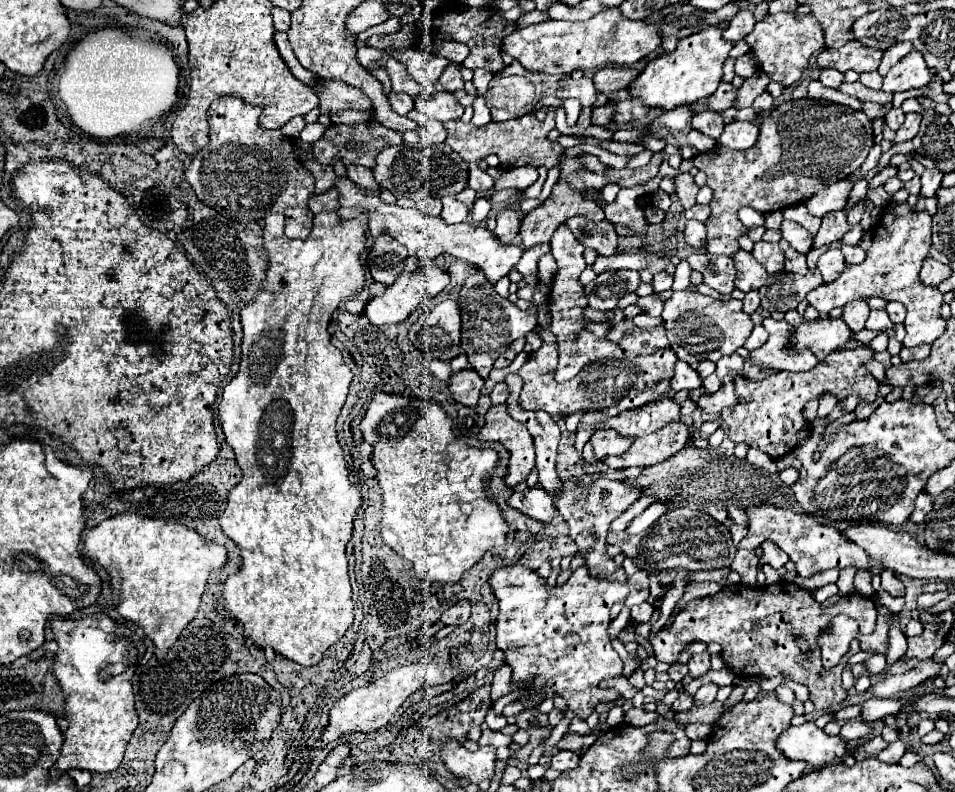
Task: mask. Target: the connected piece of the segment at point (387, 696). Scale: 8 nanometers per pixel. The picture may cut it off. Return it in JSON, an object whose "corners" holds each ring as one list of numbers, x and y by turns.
{"corners":[[404,664,398,668,388,670,386,674,378,676,374,682,368,682,366,686,356,688,352,692,340,698,340,704,336,704,334,708,330,708,330,722,326,726,324,734,324,746,328,746,330,742,338,740,344,734,350,732,364,732,368,734,368,730,378,730,382,726,386,726,392,718,392,714,400,708,400,704,414,694,416,690,420,690,424,686,426,680,426,668,428,664]]}

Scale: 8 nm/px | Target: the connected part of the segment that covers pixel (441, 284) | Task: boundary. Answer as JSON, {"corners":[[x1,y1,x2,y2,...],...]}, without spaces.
{"corners":[[424,264,424,266,420,266,414,272,402,272,400,278,394,284,390,284,382,296,376,296,376,298,372,298,368,302,368,306,364,308,364,316,374,326,404,322,416,308,420,308,428,300,436,298,448,284,450,284,450,276,442,268,438,268,434,264]]}

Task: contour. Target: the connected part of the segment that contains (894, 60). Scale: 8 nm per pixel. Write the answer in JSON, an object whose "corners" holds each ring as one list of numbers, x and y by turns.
{"corners":[[898,42,898,44,890,46,888,50,884,50,884,58,882,58,882,64,880,64,878,72,880,72,882,76,886,76,888,70,890,70,894,64,898,64,908,52,912,52,912,44,908,44,908,42]]}

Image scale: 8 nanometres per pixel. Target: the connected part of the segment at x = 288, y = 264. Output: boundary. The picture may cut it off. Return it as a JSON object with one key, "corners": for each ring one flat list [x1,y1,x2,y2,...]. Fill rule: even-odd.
{"corners":[[320,212,314,218,314,228,310,232,310,236,306,240,290,240,284,236,284,216,282,214,272,214,264,218,264,248,268,250,270,256,270,268,268,268,268,276,264,280,264,284,260,286,260,292,256,296,256,300,240,310,240,318,242,318,242,328,244,328,244,342,242,342,242,362,240,362,240,372,238,376,224,388,220,406,218,406,218,414,222,420,222,428,226,434,226,442,230,444,230,448,236,454,236,462,242,468,242,482,230,490,228,496,228,506,220,518,220,526,224,530,226,536,230,536,240,552,242,552,242,568,240,572,228,576,226,584,224,584,224,600,226,600,226,612,236,620,236,624,242,626,244,630,244,638,252,642,252,646,256,648,264,648,270,646,276,654,282,654,284,658,298,662,302,666,314,666,322,660,324,652,338,642,346,630,350,628,350,624,354,622,354,604,352,604,352,590,350,590,350,582,348,582,348,558,346,558,346,544,352,538,352,526,354,526,354,518,356,512,362,504,362,496,360,492,356,492,348,480,348,470,346,470,346,460,344,460,344,452,336,440,336,418,344,406,346,394,348,394,348,386,352,380,352,372,350,368,344,364,342,354,336,346,332,346,330,340,330,332,328,332,328,324,332,318,332,312,338,308,338,304,354,294,362,292,364,286,364,270,360,266,360,252,364,250,366,244,366,228,368,228,368,220,366,214,354,218,354,220,340,220,336,212]]}

